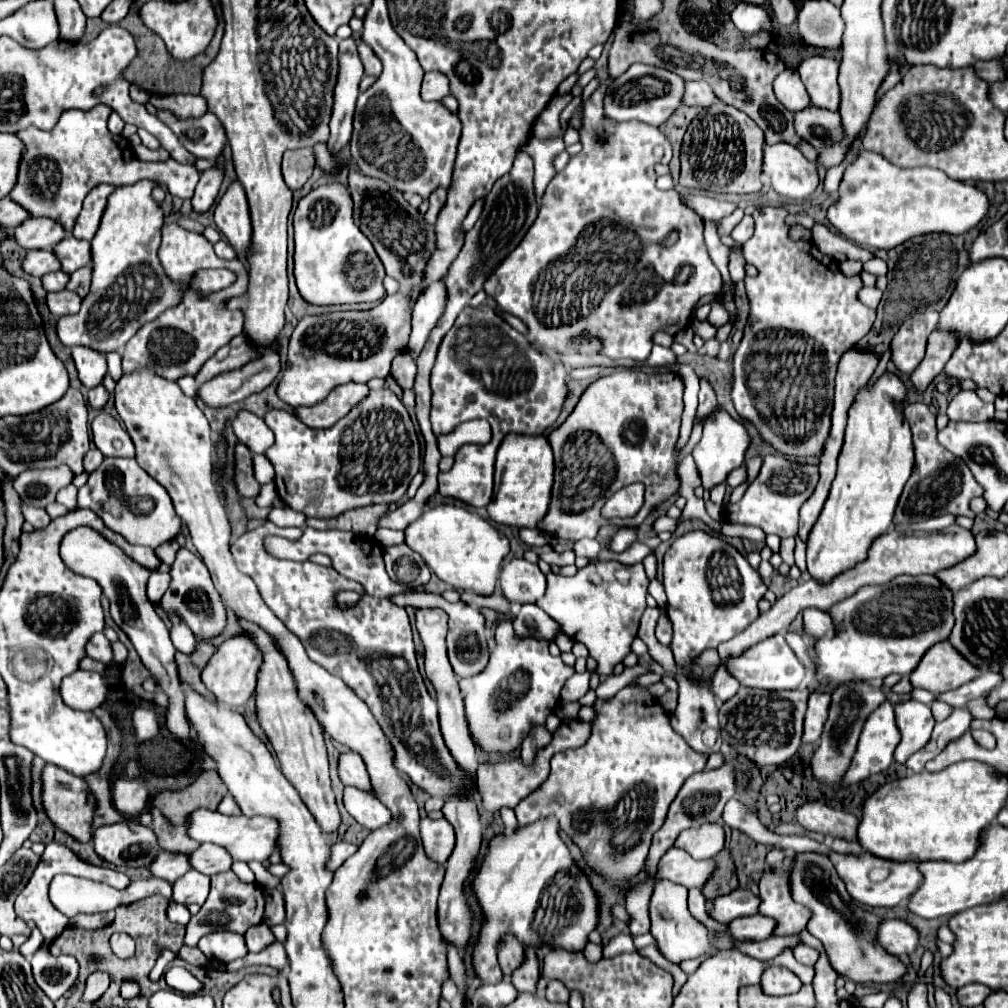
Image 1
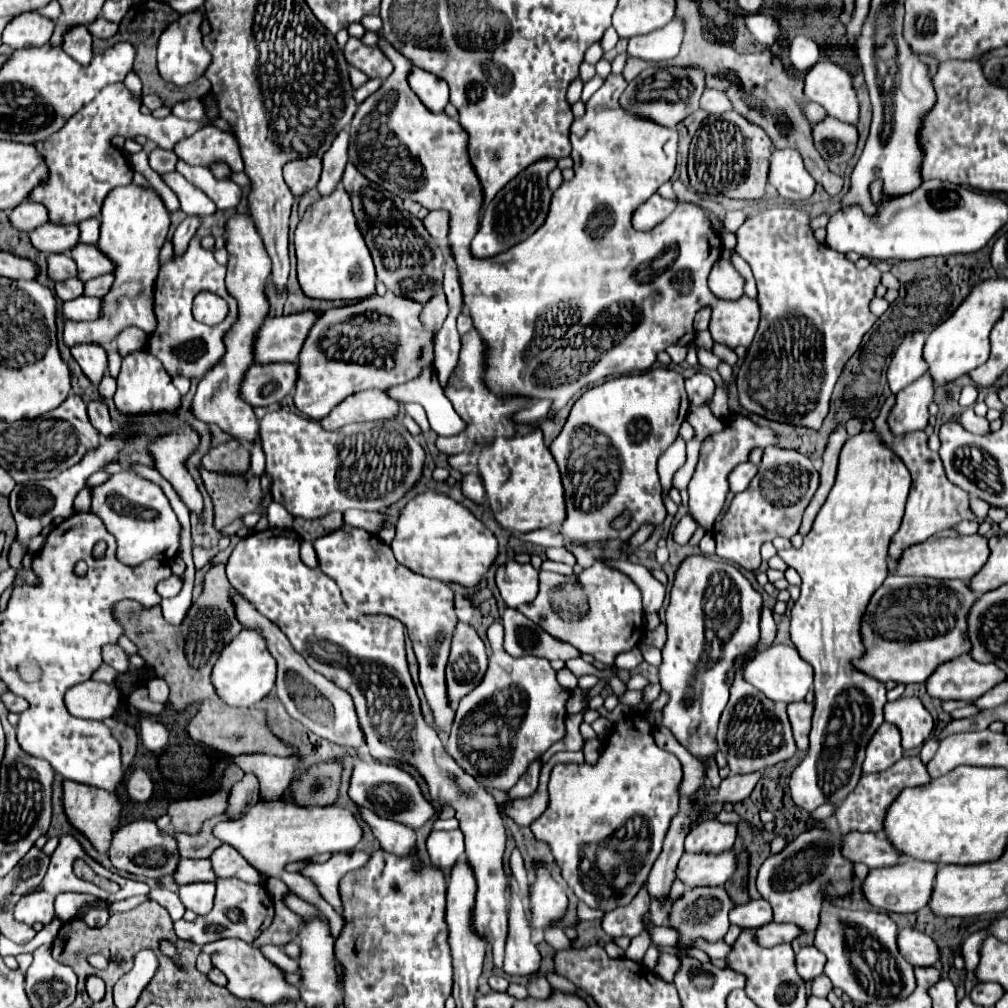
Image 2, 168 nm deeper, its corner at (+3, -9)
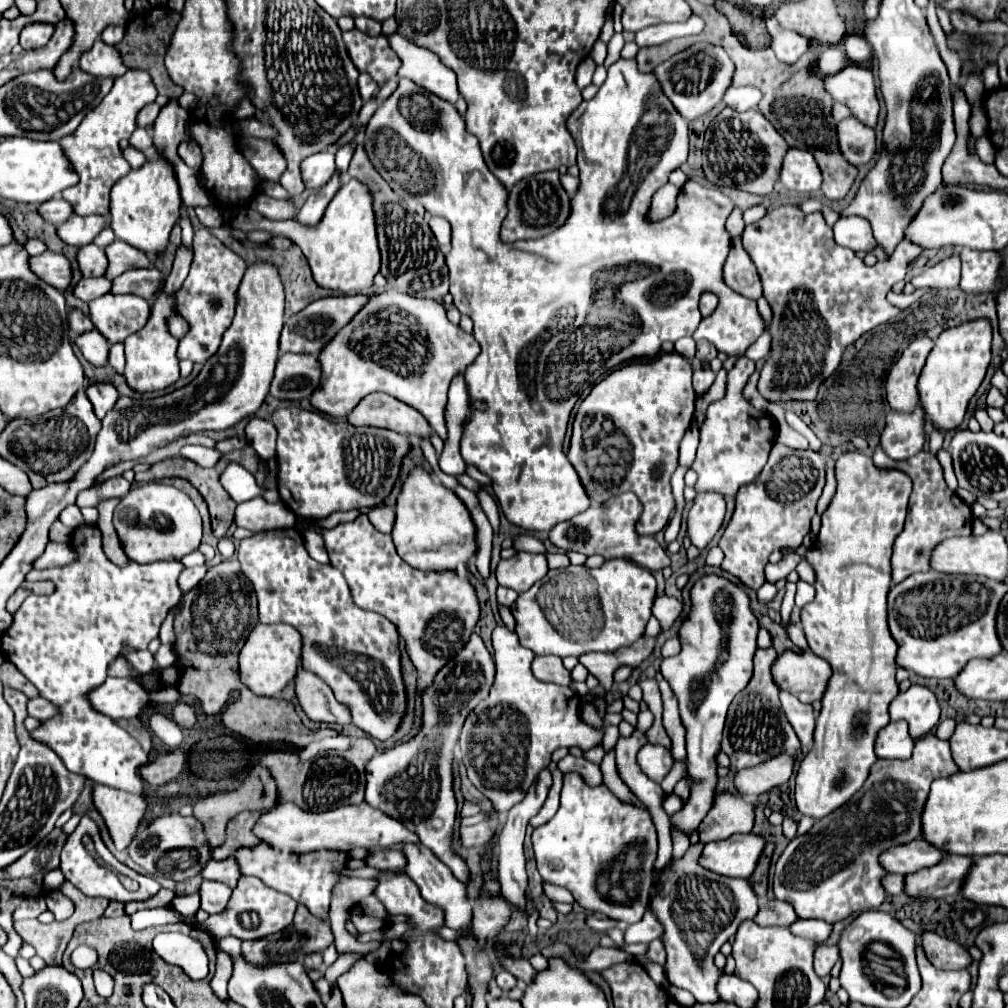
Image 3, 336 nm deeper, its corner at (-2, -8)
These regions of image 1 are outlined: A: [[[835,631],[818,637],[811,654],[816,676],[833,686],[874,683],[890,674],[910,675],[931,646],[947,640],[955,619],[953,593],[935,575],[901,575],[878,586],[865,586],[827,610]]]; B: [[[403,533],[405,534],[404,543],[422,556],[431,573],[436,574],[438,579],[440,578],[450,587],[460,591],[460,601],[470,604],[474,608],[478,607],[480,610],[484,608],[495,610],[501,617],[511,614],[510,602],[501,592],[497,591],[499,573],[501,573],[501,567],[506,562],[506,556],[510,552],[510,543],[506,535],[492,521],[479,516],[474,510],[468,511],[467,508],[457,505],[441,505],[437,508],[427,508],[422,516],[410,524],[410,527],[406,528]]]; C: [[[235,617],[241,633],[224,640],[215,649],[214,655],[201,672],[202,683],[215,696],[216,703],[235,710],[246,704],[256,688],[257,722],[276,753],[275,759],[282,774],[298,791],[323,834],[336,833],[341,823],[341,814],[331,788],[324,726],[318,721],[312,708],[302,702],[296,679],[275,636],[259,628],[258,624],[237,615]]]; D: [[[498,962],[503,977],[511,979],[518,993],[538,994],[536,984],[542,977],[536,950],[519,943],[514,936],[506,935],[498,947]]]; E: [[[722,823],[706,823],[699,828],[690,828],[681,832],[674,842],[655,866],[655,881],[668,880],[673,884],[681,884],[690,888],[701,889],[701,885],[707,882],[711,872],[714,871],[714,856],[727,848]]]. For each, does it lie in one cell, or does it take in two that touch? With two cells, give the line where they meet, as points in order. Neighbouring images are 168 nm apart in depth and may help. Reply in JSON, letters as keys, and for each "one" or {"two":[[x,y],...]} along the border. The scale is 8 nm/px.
{"A":"one","B":{"two":[[496,591],[491,595],[480,595],[471,590],[462,590],[460,592]]},"C":{"two":[[241,633],[247,635],[252,640],[261,654],[260,666],[256,672],[256,687]]},"D":{"two":[[528,948],[524,962],[510,978]]},"E":{"two":[[673,847],[679,847],[695,859],[713,859]]}}

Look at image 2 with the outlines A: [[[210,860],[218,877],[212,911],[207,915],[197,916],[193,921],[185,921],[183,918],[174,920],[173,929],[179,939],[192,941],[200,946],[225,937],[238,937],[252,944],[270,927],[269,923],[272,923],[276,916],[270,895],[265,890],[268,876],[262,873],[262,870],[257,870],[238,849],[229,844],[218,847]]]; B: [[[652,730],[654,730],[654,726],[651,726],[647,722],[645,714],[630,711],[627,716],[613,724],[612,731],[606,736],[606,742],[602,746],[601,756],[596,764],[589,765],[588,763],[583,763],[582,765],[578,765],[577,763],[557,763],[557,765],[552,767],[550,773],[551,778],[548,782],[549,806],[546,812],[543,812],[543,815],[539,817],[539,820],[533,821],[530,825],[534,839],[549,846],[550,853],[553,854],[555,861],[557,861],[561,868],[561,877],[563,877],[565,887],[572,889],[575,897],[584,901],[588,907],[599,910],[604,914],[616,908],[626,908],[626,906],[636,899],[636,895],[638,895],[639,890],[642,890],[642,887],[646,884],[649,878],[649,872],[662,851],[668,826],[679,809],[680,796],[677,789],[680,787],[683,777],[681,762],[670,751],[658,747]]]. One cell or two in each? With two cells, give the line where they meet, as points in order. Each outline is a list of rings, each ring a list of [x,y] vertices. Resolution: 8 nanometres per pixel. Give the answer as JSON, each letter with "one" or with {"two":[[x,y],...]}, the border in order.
{"A":{"two":[[218,878],[235,877],[264,886]]},"B":"one"}

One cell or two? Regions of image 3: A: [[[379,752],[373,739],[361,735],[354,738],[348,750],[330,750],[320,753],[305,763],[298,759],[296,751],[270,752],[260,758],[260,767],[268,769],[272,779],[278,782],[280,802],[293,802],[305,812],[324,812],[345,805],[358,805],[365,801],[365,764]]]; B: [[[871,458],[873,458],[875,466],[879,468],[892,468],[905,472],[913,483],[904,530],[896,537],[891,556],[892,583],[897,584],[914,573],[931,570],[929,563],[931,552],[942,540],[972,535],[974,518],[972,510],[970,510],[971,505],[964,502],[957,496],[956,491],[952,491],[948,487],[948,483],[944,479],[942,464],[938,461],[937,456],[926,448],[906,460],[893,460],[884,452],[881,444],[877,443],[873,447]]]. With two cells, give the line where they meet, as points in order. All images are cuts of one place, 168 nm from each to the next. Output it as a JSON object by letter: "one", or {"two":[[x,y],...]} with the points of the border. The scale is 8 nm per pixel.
{"A":"one","B":"one"}

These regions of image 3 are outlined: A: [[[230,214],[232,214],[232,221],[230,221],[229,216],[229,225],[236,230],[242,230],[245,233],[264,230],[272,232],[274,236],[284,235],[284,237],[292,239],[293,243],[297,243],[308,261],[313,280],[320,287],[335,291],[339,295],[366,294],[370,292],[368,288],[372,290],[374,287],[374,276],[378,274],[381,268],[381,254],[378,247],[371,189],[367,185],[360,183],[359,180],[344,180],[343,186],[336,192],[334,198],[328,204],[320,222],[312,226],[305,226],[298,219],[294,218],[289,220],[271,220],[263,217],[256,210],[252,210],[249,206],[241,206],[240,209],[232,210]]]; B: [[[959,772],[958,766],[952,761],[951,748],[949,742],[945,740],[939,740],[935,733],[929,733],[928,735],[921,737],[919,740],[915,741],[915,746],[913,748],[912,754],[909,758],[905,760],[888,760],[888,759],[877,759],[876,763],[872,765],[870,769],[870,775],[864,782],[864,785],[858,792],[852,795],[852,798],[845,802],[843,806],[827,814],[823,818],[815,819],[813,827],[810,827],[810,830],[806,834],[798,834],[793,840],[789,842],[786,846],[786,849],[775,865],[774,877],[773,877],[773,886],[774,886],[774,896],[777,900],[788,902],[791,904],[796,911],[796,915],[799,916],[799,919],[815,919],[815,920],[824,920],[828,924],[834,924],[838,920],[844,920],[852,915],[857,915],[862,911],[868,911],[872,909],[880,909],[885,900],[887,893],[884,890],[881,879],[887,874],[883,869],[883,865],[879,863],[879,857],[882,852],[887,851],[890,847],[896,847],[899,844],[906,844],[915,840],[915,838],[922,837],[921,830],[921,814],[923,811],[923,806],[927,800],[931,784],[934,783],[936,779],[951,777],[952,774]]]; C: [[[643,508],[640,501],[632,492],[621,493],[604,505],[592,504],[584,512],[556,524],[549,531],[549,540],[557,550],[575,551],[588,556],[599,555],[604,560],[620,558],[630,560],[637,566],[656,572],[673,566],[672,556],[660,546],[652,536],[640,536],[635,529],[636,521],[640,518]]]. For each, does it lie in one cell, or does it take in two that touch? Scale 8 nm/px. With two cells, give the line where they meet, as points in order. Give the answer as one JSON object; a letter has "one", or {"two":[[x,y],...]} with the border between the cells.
{"A":"one","B":"one","C":"one"}

